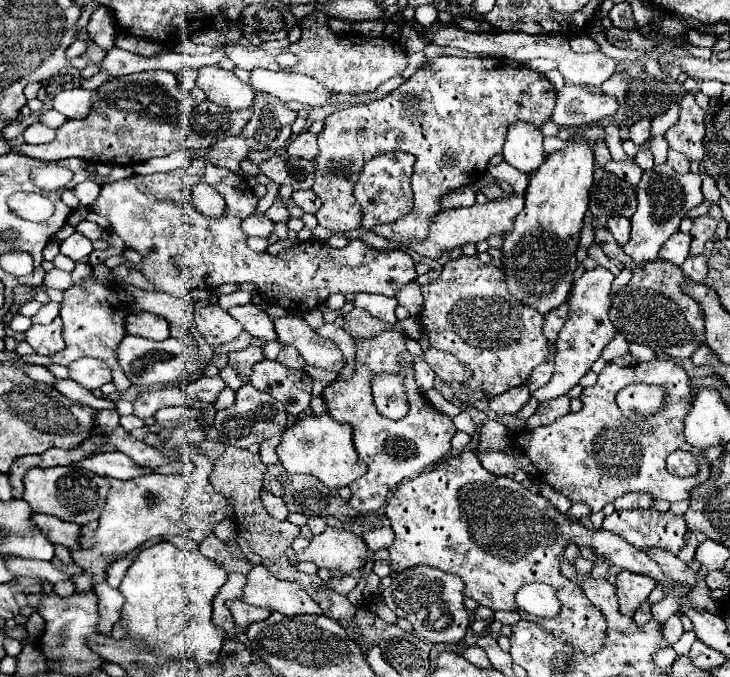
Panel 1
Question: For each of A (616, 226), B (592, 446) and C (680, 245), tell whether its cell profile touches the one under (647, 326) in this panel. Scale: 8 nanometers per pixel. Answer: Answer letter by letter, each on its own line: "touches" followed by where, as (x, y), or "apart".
A: touches (613, 236)
B: touches (670, 359)
C: touches (669, 261)

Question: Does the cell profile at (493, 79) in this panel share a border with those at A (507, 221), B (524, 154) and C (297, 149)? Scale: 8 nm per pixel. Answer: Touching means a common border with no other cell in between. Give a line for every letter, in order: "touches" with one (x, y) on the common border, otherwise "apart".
A: touches (428, 232)
B: touches (511, 123)
C: touches (317, 148)

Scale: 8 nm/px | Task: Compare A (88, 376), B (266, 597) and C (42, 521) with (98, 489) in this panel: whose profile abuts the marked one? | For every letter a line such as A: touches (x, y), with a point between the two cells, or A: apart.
A: apart
B: apart
C: touches (58, 518)

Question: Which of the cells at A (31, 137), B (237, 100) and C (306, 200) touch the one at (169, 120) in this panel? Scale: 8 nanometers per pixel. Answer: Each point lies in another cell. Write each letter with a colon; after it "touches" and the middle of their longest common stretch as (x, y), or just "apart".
A: touches (43, 143)
B: touches (229, 108)
C: apart

